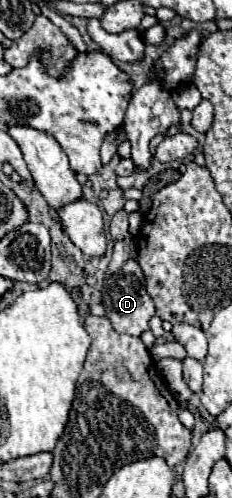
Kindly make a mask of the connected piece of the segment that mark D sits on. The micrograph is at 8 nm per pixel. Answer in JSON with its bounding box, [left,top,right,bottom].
[102,259,156,335]

